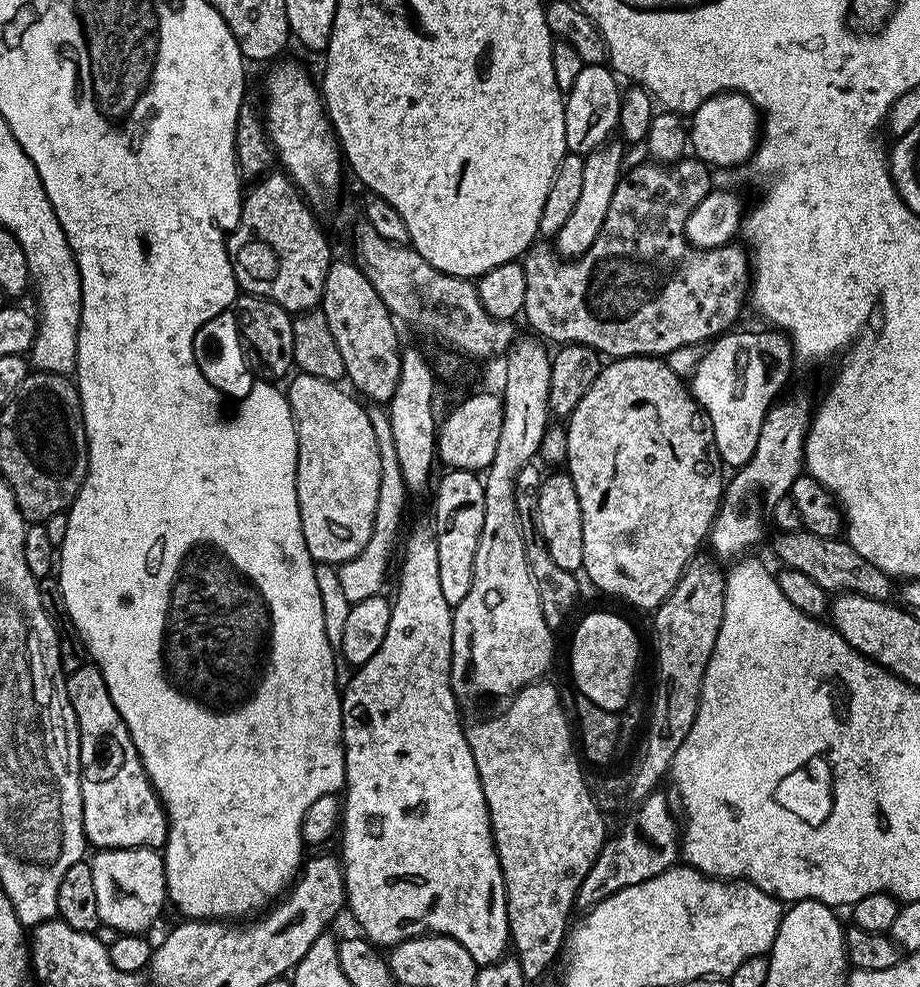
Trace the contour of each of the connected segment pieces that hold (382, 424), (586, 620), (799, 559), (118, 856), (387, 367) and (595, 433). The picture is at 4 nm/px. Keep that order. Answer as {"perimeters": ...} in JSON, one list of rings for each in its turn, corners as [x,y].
{"perimeters":[[[[372,406],[368,408],[368,417],[371,420],[371,425],[374,426],[375,440],[378,442],[382,474],[379,480],[375,526],[374,530],[371,531],[370,540],[354,559],[350,559],[347,563],[337,567],[343,593],[351,604],[361,601],[363,598],[377,596],[383,591],[382,586],[392,558],[392,552],[395,546],[396,549],[398,546],[400,524],[404,514],[406,498],[408,498],[408,491],[402,479],[402,472],[399,469],[398,454],[395,453],[394,438],[391,437],[388,413],[383,407]]],[[[588,612],[576,624],[576,629],[572,632],[572,676],[576,679],[574,684],[575,691],[581,692],[586,698],[590,698],[590,702],[594,702],[594,706],[602,706],[602,710],[610,710],[619,713],[620,708],[624,708],[628,704],[628,699],[632,696],[632,683],[636,680],[636,659],[640,656],[640,640],[636,637],[636,632],[619,616],[616,612]]],[[[807,530],[798,532],[777,531],[772,540],[772,548],[776,556],[781,560],[784,568],[793,568],[806,578],[813,580],[818,586],[822,586],[829,594],[843,594],[853,592],[862,594],[866,598],[891,601],[894,596],[894,580],[878,566],[866,562],[858,550],[851,548],[847,539],[835,536],[819,536]]],[[[153,848],[99,849],[94,855],[96,856],[91,857],[90,863],[93,869],[94,891],[97,893],[101,923],[125,935],[139,935],[149,931],[148,928],[157,920],[168,900],[163,855]]],[[[333,259],[328,267],[322,310],[330,325],[330,334],[334,334],[334,342],[338,342],[347,383],[352,383],[351,387],[361,397],[372,400],[370,402],[387,402],[394,390],[398,390],[402,343],[396,337],[394,317],[371,285],[370,278],[357,263],[348,260]]],[[[621,356],[612,358],[601,367],[598,378],[594,378],[594,386],[582,394],[582,402],[574,406],[571,416],[566,421],[568,437],[564,440],[564,448],[568,451],[568,477],[574,482],[574,490],[578,490],[578,506],[582,506],[582,572],[596,588],[601,588],[608,596],[617,596],[636,608],[655,610],[671,594],[680,576],[688,568],[692,560],[697,559],[700,543],[707,541],[716,511],[724,499],[726,472],[717,457],[714,445],[715,436],[711,420],[699,407],[689,391],[689,385],[678,373],[668,365],[667,359],[658,356]]]]}

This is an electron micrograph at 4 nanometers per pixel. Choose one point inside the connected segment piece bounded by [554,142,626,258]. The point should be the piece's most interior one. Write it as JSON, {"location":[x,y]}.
{"location":[601,174]}

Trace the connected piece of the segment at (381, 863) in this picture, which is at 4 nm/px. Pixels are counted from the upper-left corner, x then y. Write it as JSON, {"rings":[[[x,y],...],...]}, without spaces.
{"rings":[[[431,523],[420,524],[408,536],[408,541],[403,541],[402,550],[404,546],[404,558],[400,566],[400,585],[396,588],[396,596],[392,600],[392,613],[390,614],[390,626],[386,630],[386,638],[382,638],[382,646],[378,646],[378,650],[374,653],[374,658],[370,658],[370,662],[359,665],[355,669],[356,672],[352,676],[352,681],[342,688],[342,695],[340,697],[340,705],[342,706],[342,730],[344,731],[344,787],[342,789],[342,834],[344,830],[344,837],[340,840],[340,852],[338,851],[339,859],[342,861],[344,869],[344,894],[346,897],[347,911],[352,911],[352,916],[356,919],[356,924],[359,931],[362,933],[364,939],[370,941],[371,944],[379,946],[384,950],[391,950],[397,944],[412,940],[415,936],[449,936],[457,940],[462,946],[466,946],[466,950],[470,950],[470,958],[474,958],[477,966],[486,964],[493,964],[499,960],[505,959],[506,953],[510,948],[510,937],[508,935],[508,899],[504,893],[504,879],[502,878],[502,870],[500,869],[500,859],[496,853],[496,843],[492,837],[492,823],[490,822],[490,814],[487,810],[486,798],[483,796],[482,782],[479,780],[478,767],[474,762],[474,754],[471,753],[471,748],[468,745],[468,740],[465,736],[465,725],[460,725],[460,708],[458,697],[454,694],[452,689],[452,614],[454,611],[453,605],[446,602],[446,597],[442,595],[442,585],[438,579],[438,542],[436,541],[436,529]]]}

